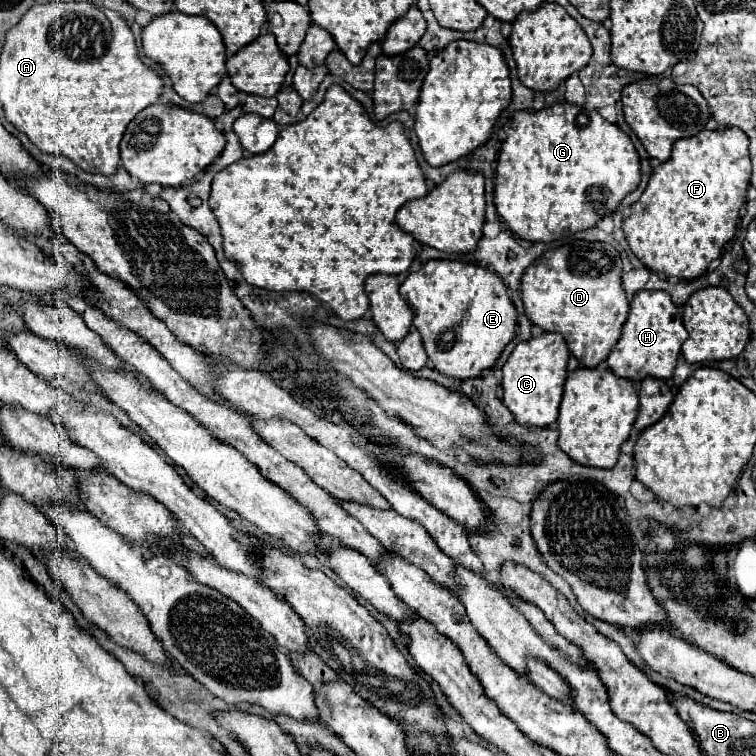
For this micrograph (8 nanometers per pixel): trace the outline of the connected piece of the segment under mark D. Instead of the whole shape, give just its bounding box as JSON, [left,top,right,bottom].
[520,240,628,368]

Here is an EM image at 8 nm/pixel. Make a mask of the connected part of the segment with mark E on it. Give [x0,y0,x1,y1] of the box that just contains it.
[400,260,516,380]

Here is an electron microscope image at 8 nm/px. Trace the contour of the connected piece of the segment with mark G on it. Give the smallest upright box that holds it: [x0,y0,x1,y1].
[494,102,640,242]

